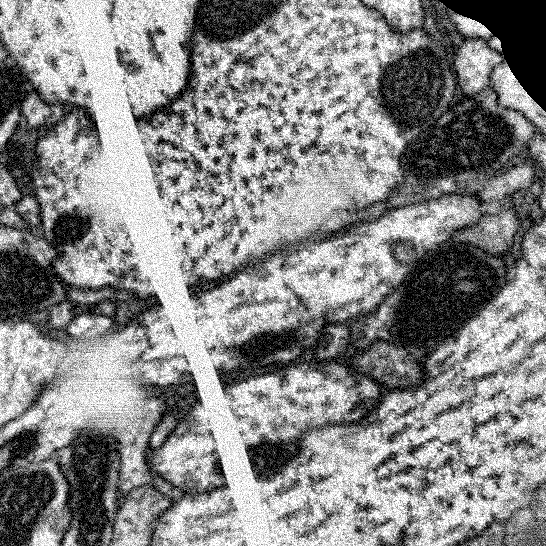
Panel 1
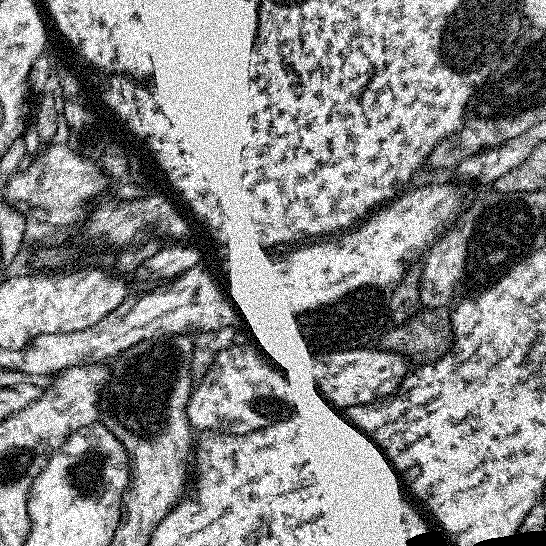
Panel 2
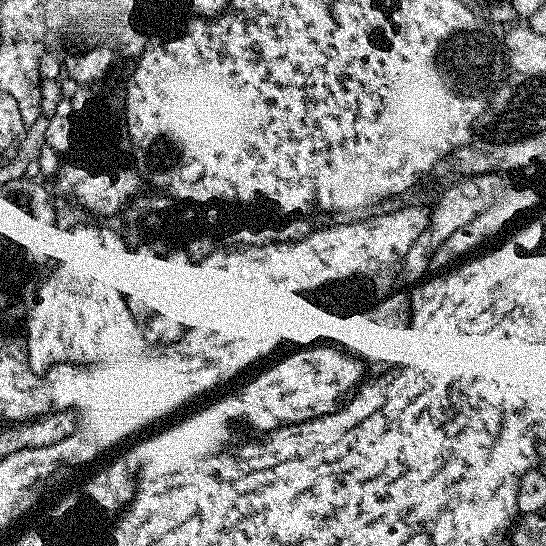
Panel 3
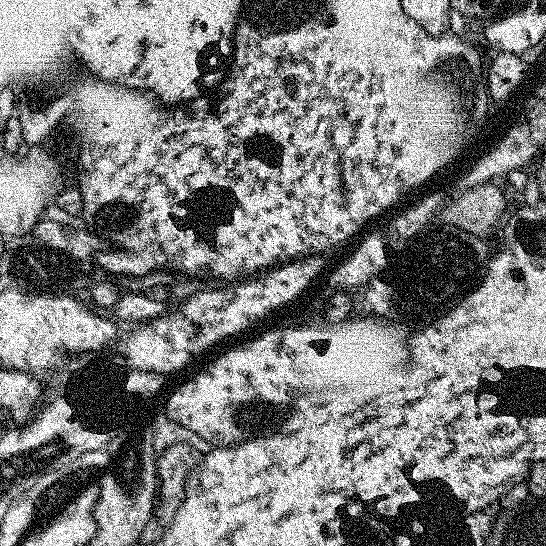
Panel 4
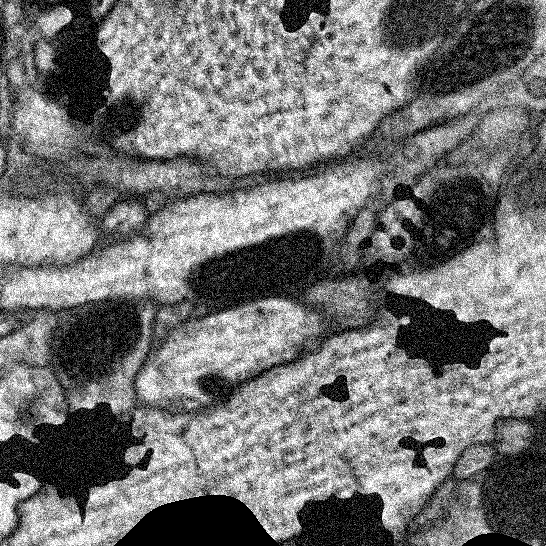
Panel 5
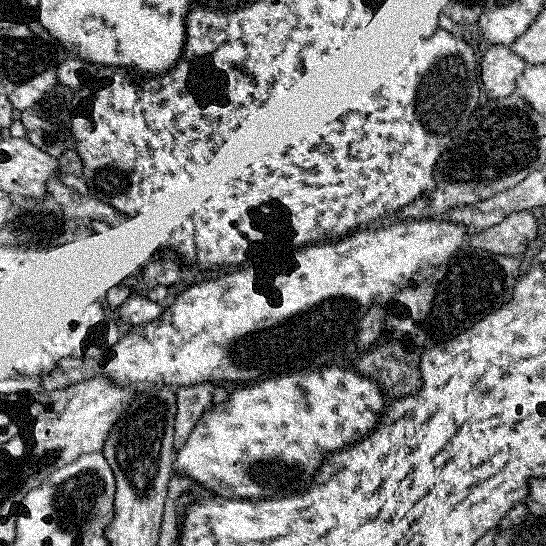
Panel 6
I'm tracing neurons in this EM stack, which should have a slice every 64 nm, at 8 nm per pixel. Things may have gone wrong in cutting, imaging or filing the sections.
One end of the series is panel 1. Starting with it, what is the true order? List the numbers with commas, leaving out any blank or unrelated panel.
1, 4, 6, 2, 5, 3

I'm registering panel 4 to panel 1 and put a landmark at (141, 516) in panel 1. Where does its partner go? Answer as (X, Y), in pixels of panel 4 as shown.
(180, 474)

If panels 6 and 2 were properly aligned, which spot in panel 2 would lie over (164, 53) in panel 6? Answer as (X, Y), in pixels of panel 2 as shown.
(148, 67)

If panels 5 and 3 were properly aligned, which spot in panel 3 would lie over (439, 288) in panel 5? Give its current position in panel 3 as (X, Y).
(461, 280)

